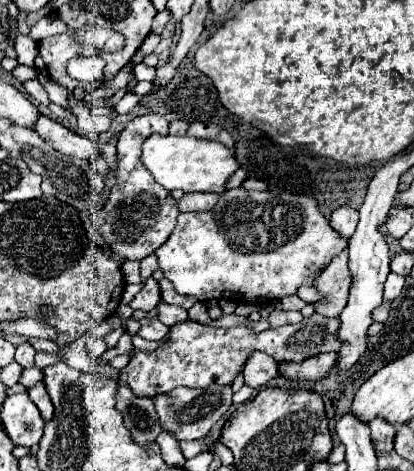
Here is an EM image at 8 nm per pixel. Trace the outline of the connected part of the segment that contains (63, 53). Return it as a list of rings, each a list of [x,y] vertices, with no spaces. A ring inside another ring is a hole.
[[[69,32],[41,40],[39,42],[39,56],[43,58],[45,68],[53,76],[53,80],[57,80],[67,90],[75,90],[79,86],[79,82],[73,80],[65,70],[67,60],[79,56],[79,48],[73,44]],[[45,56],[47,56],[47,60],[45,60]]]

